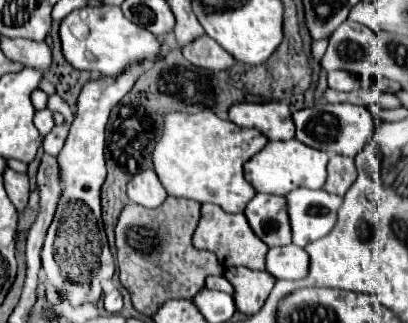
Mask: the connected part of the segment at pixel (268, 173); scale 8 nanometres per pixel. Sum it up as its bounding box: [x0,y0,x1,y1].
[243,138,327,196]

